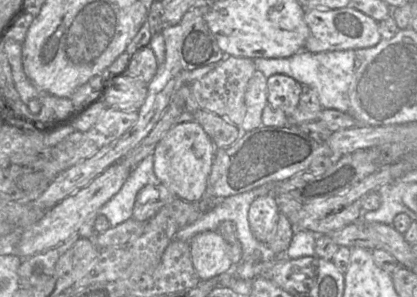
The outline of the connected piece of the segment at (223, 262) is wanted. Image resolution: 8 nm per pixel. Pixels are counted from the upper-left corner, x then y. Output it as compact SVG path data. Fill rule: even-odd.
M204 231L189 240L192 263L201 281L231 271L229 243L216 231Z

